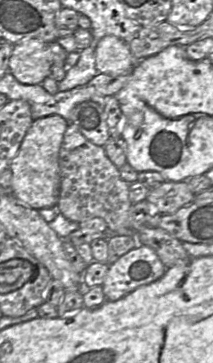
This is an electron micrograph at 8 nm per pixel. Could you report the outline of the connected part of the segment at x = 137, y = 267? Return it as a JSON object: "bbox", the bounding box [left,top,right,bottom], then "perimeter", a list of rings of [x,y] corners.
{"bbox":[101,246,166,301],"perimeter":[[[148,246],[128,251],[109,265],[101,286],[106,301],[117,301],[138,287],[160,279],[166,269],[157,253]]]}

